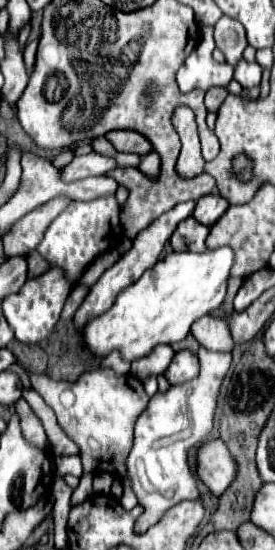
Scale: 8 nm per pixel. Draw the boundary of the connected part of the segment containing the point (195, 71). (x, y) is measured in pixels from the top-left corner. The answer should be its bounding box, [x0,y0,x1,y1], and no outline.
[176,26,232,92]

